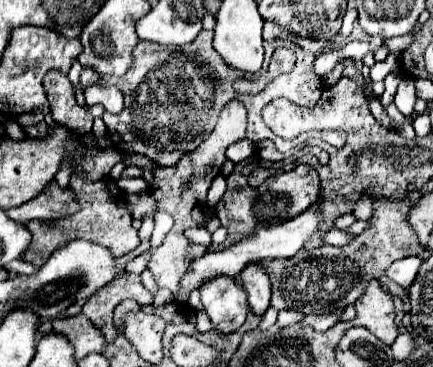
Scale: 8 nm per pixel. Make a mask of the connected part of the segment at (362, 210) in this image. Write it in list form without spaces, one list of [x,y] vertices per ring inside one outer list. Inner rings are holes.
[[[361,198],[361,202],[357,202],[355,206],[355,218],[359,220],[369,220],[373,216],[373,204],[369,198]]]

